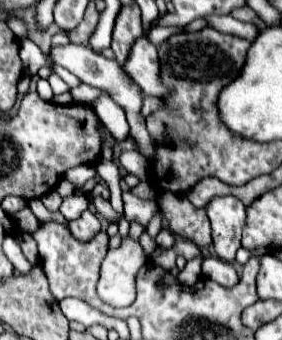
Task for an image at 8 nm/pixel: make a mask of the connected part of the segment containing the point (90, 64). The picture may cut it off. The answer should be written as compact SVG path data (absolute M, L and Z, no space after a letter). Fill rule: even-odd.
M65 44L65 46L55 46L51 48L51 58L55 64L67 68L71 74L75 74L83 84L91 84L95 88L101 88L101 90L107 90L111 94L111 98L125 110L127 114L127 122L131 126L131 136L133 140L137 142L139 146L139 152L147 158L147 160L153 160L153 150L155 150L155 142L151 138L151 134L147 132L145 128L145 116L141 116L141 102L143 102L143 94L141 94L141 88L117 66L117 62L113 60L107 60L103 58L101 54L95 54L93 50L89 48L83 48L83 46L77 46L77 44Z

